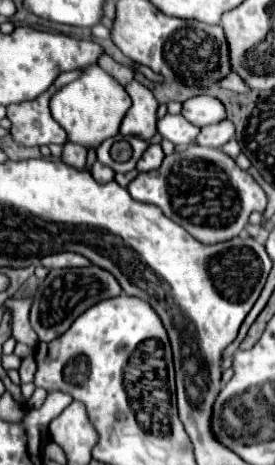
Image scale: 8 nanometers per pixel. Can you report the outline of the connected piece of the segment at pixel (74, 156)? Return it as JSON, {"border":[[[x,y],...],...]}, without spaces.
{"border":[[[68,141],[68,143],[64,145],[62,161],[68,163],[68,165],[74,165],[74,167],[78,167],[78,169],[84,169],[84,165],[86,165],[86,147]]]}

